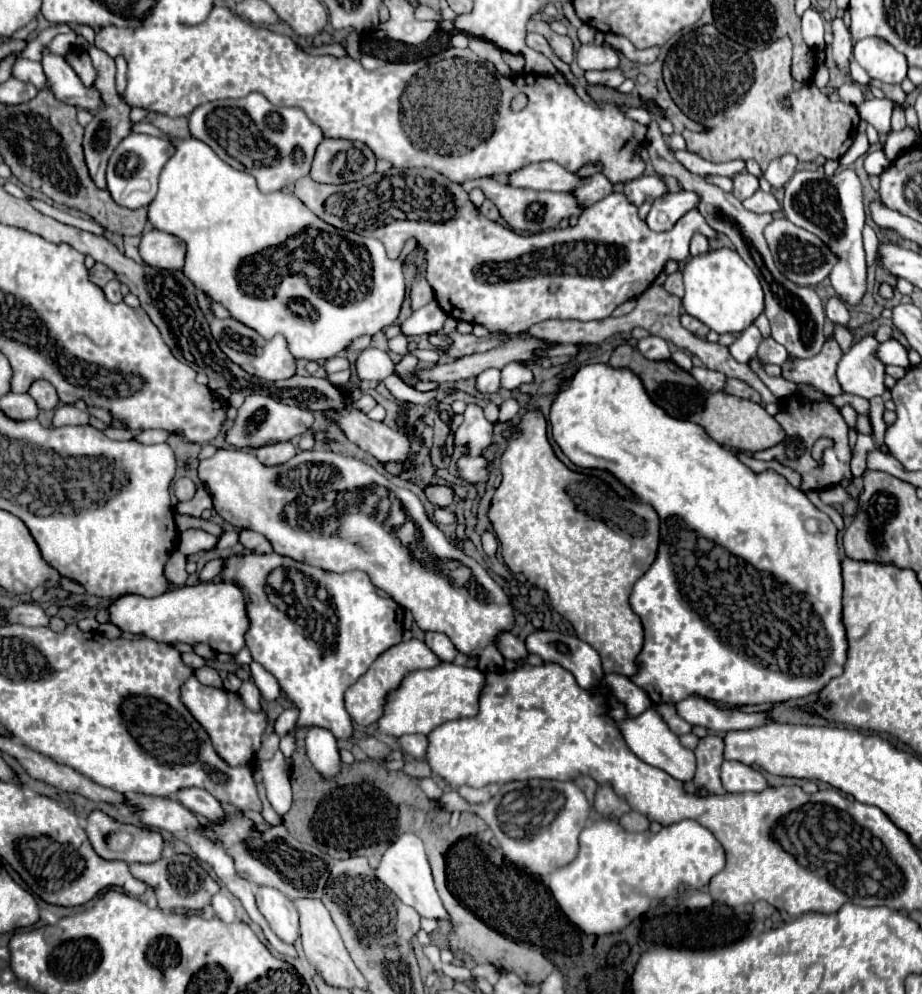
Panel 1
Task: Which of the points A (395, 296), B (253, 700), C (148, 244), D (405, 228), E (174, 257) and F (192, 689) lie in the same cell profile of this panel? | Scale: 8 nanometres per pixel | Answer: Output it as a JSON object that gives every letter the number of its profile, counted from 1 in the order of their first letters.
{"A":1,"B":2,"C":3,"D":4,"E":3,"F":5}

